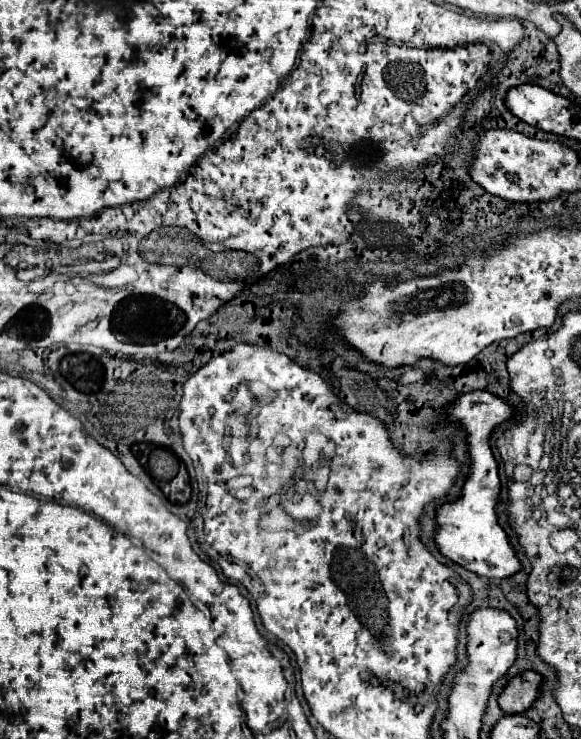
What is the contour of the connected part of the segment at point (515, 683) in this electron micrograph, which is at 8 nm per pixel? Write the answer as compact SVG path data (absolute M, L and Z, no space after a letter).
M524 671L512 677L502 693L498 695L498 705L504 713L524 713L532 701L538 697L538 685L542 677L534 671Z

